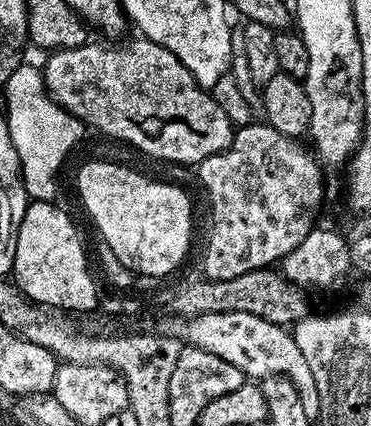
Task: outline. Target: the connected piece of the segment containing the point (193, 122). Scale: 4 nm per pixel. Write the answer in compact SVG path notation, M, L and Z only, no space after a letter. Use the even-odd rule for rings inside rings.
M144 37L136 38L131 40L130 43L121 43L125 41L101 41L105 43L87 41L82 47L62 47L54 50L50 54L53 56L46 63L43 63L46 90L61 107L71 112L72 115L80 117L88 126L90 123L91 126L98 127L103 134L114 135L115 138L122 139L123 142L130 143L133 147L138 147L143 154L150 155L153 159L166 159L169 163L193 163L193 165L199 165L207 157L226 151L233 140L235 128L233 122L227 117L227 113L223 113L223 109L219 109L219 105L213 100L212 94L206 88L197 84L195 77L187 69L187 65L183 65L183 61L179 61L179 57L175 57L175 53L171 53L171 49L167 49L163 45Z

